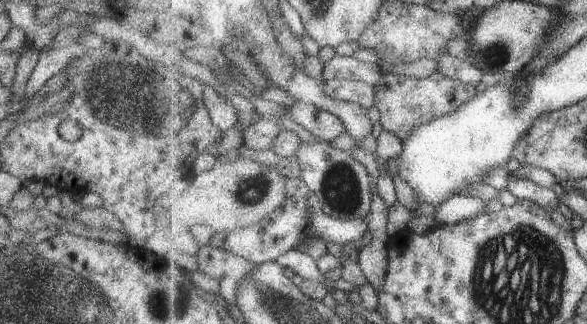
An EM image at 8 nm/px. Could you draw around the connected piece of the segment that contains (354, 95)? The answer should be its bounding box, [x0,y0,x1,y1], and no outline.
[324,79,377,109]

